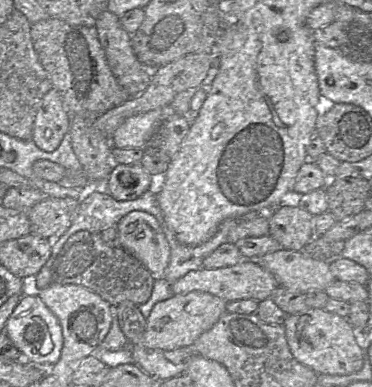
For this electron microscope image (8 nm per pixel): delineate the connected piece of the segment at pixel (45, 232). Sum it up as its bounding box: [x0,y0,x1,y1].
[28,196,72,241]

